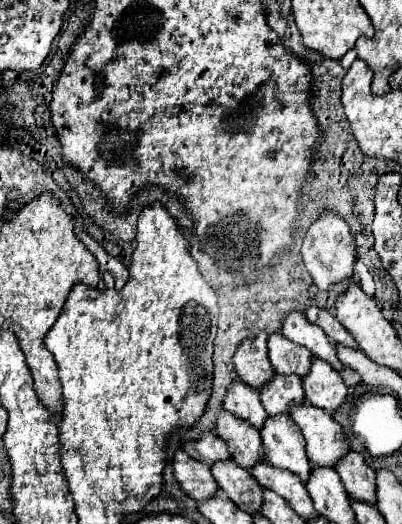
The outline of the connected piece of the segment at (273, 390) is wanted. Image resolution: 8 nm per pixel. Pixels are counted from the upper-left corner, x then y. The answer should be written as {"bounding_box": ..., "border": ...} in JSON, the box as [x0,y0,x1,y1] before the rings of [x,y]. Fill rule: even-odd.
{"bounding_box":[261,373,305,415],"border":[[[279,373],[273,375],[273,381],[261,389],[261,401],[269,415],[281,415],[291,411],[293,403],[305,401],[303,385],[299,377],[281,377]]]}

